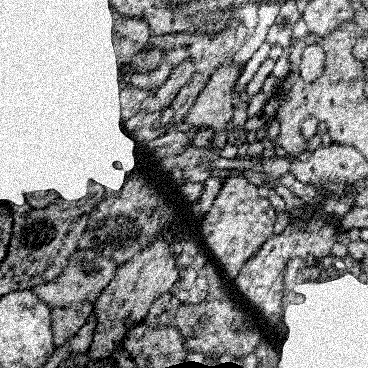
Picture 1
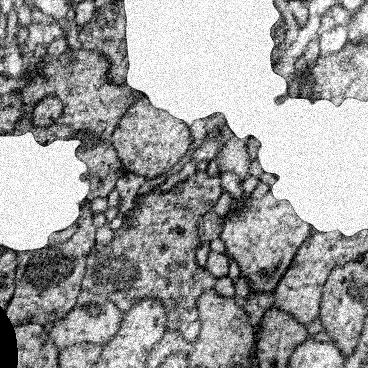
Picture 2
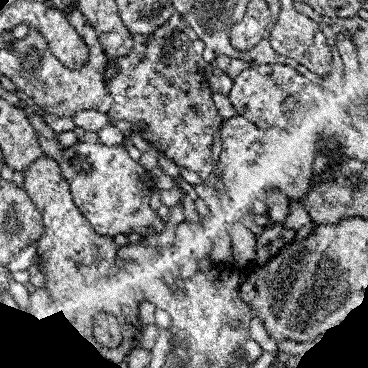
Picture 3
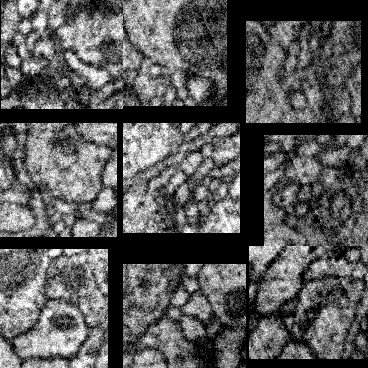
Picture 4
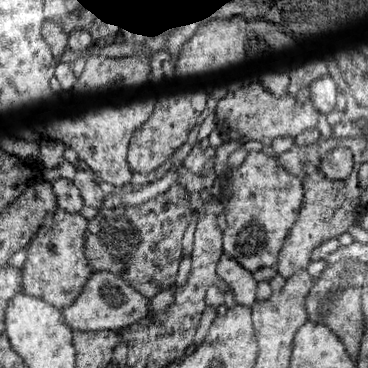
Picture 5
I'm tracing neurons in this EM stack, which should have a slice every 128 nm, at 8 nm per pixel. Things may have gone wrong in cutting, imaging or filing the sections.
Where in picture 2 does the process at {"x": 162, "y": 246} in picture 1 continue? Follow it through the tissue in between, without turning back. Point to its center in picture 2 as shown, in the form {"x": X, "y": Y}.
{"x": 123, "y": 359}

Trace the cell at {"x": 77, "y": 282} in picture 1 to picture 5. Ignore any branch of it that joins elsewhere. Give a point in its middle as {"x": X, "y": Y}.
{"x": 108, "y": 302}

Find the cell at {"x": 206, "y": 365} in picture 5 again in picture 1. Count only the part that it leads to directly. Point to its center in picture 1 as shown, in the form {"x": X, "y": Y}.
{"x": 224, "y": 324}

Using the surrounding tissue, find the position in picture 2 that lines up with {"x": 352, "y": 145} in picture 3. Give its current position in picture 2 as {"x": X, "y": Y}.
{"x": 108, "y": 81}

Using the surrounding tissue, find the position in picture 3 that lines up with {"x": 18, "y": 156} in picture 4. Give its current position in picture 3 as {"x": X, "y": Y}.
{"x": 298, "y": 62}

